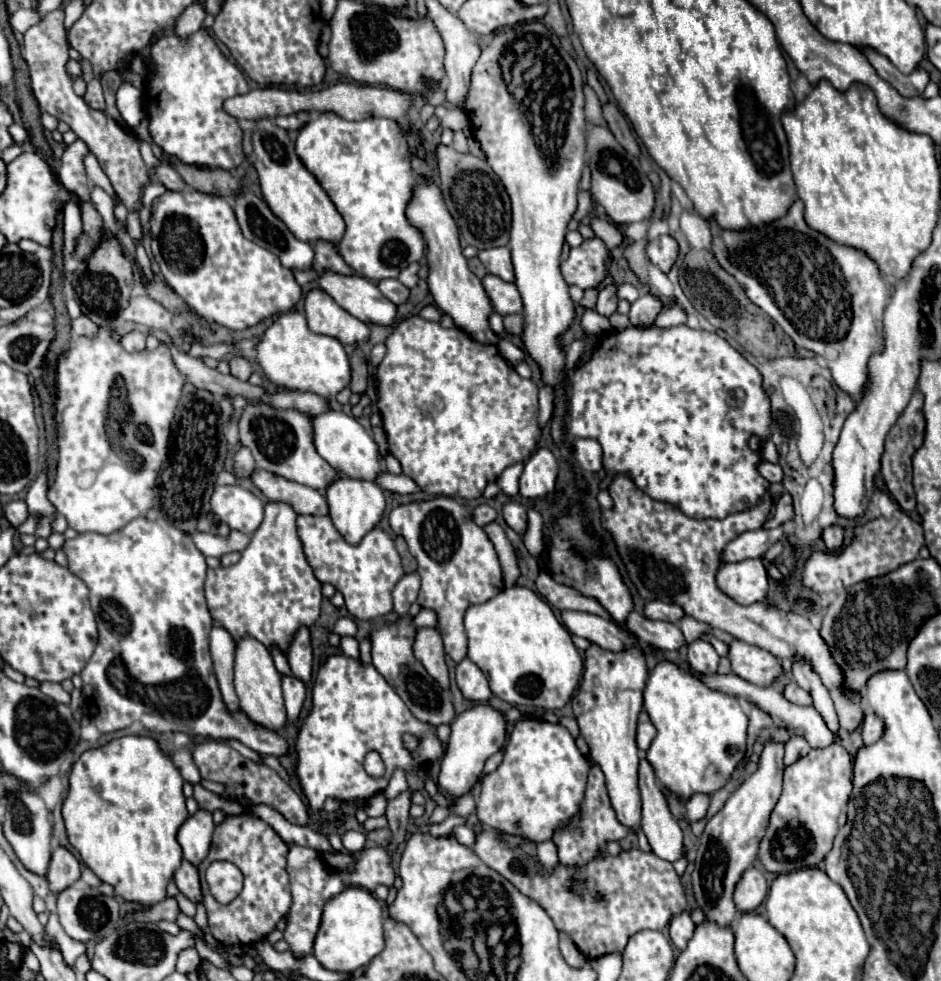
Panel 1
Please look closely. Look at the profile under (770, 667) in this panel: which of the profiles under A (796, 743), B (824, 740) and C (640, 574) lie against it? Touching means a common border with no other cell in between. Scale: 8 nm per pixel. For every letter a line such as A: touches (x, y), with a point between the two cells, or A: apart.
A: apart
B: touches (750, 681)
C: touches (759, 647)

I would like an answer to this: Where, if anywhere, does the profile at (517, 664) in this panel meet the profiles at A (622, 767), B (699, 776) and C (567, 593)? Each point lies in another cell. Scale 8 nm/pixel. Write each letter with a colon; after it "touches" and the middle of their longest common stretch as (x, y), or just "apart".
A: touches (581, 677)
B: apart
C: touches (542, 597)

